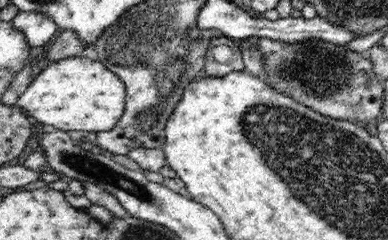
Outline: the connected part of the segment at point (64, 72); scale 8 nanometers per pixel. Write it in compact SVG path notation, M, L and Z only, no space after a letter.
M70 57L51 63L19 96L16 106L32 121L69 132L101 132L111 130L125 110L126 91L119 76L102 63L87 57Z

